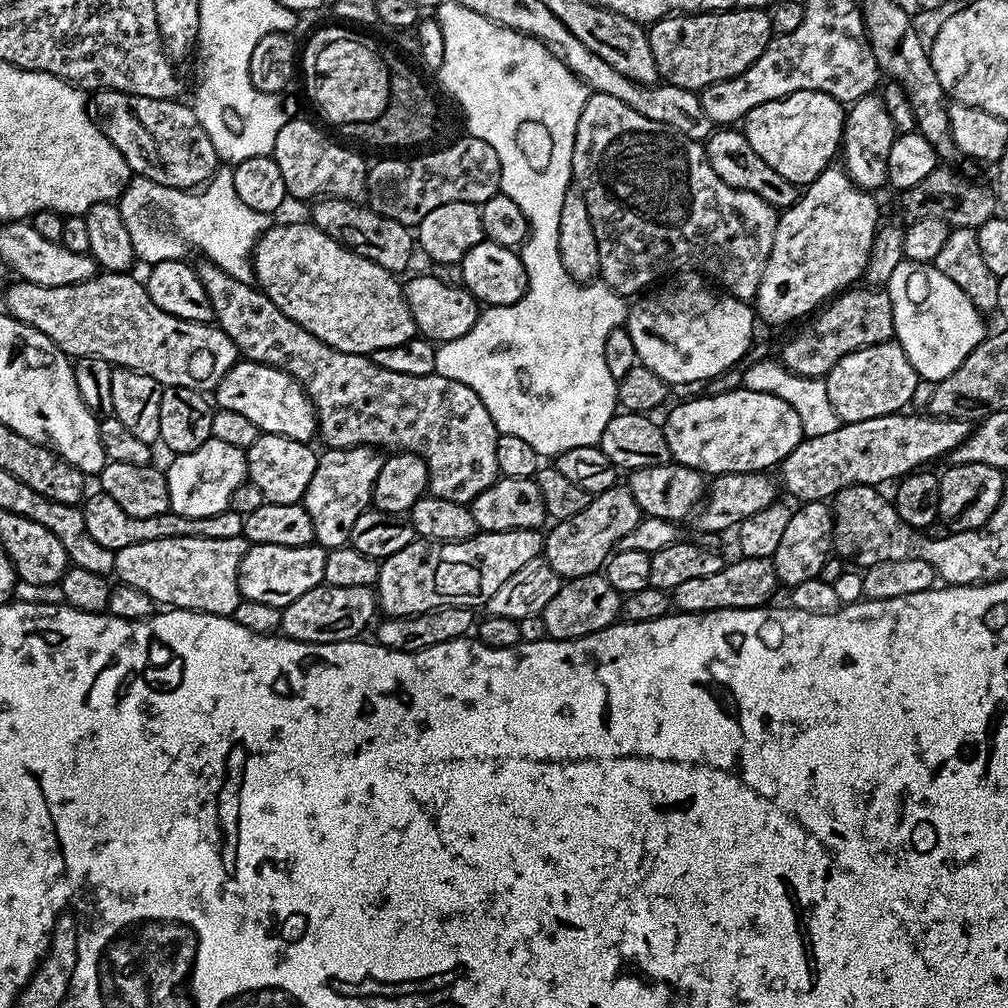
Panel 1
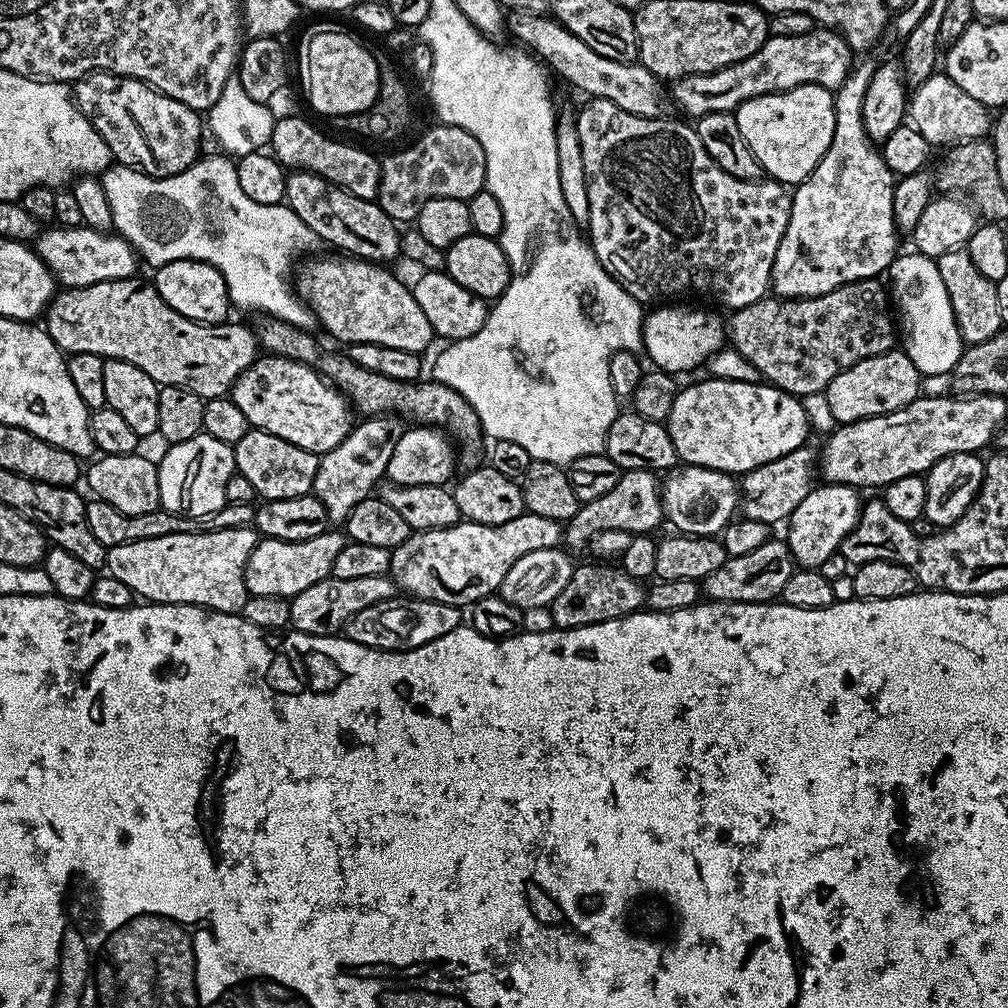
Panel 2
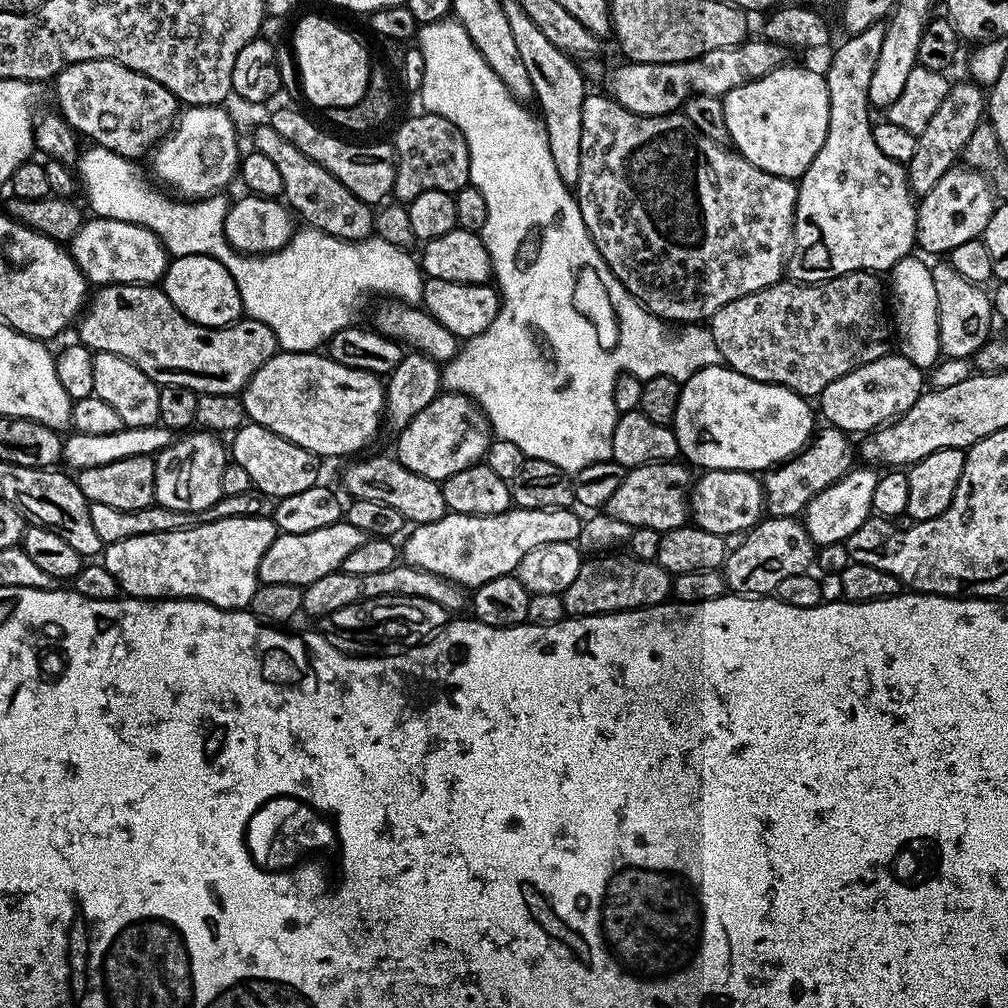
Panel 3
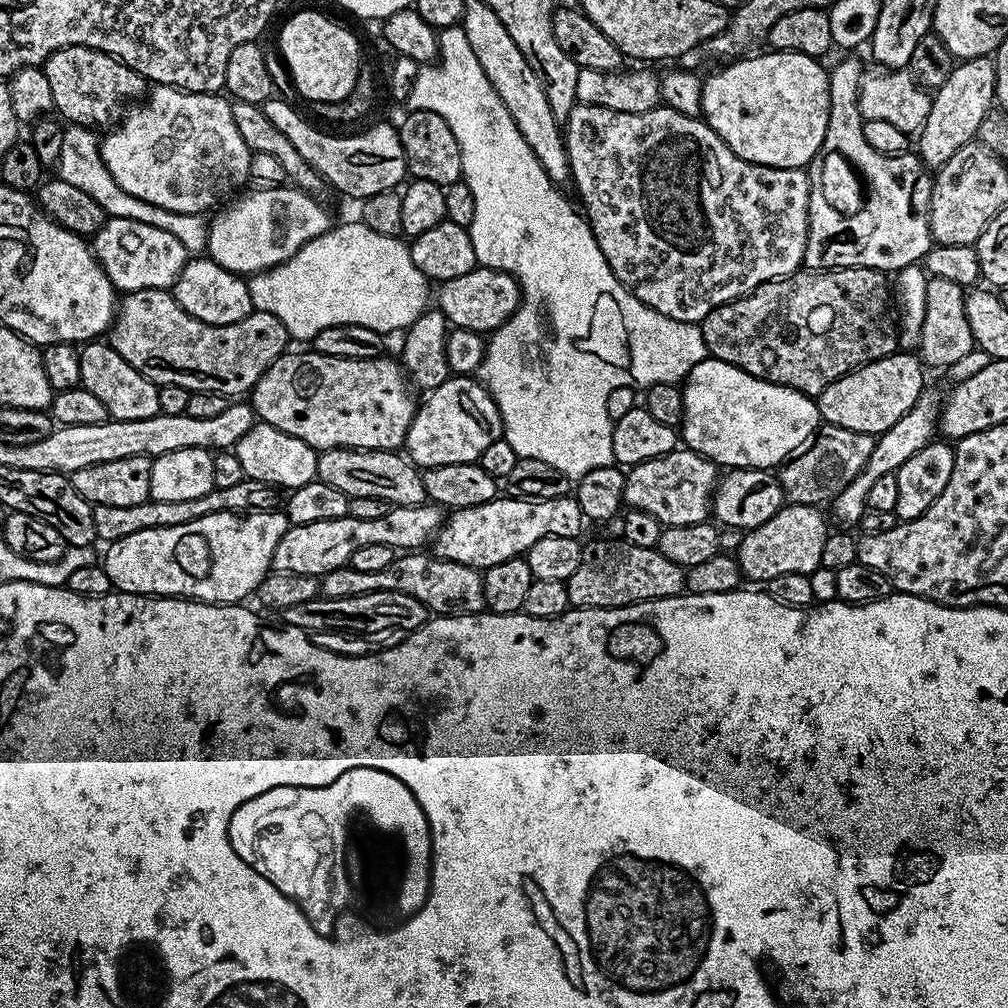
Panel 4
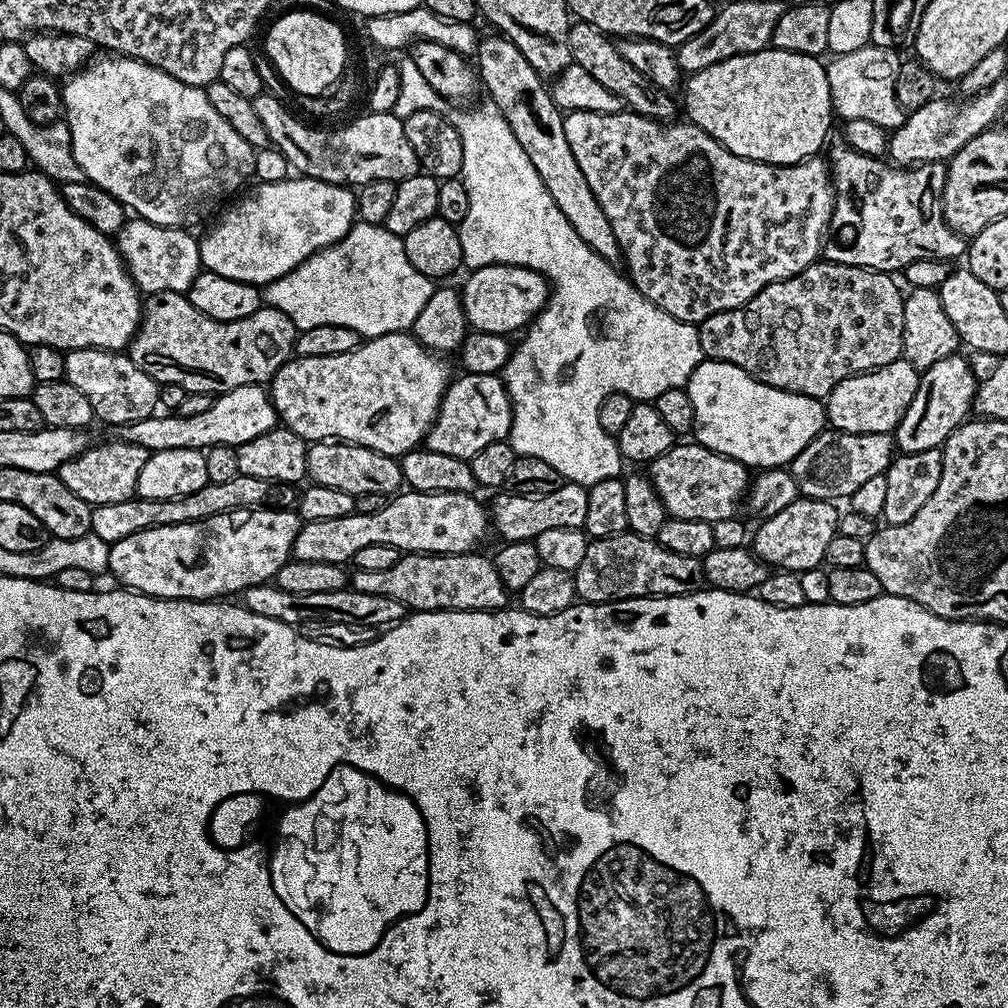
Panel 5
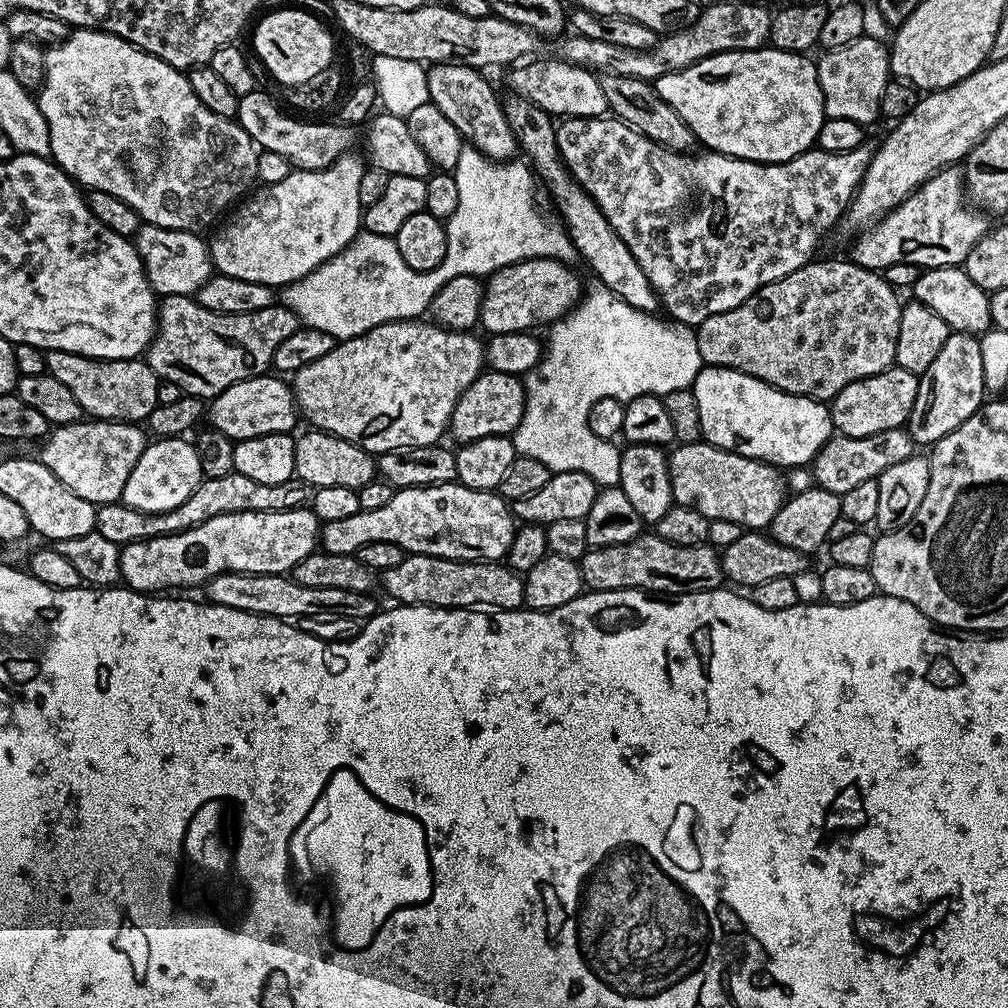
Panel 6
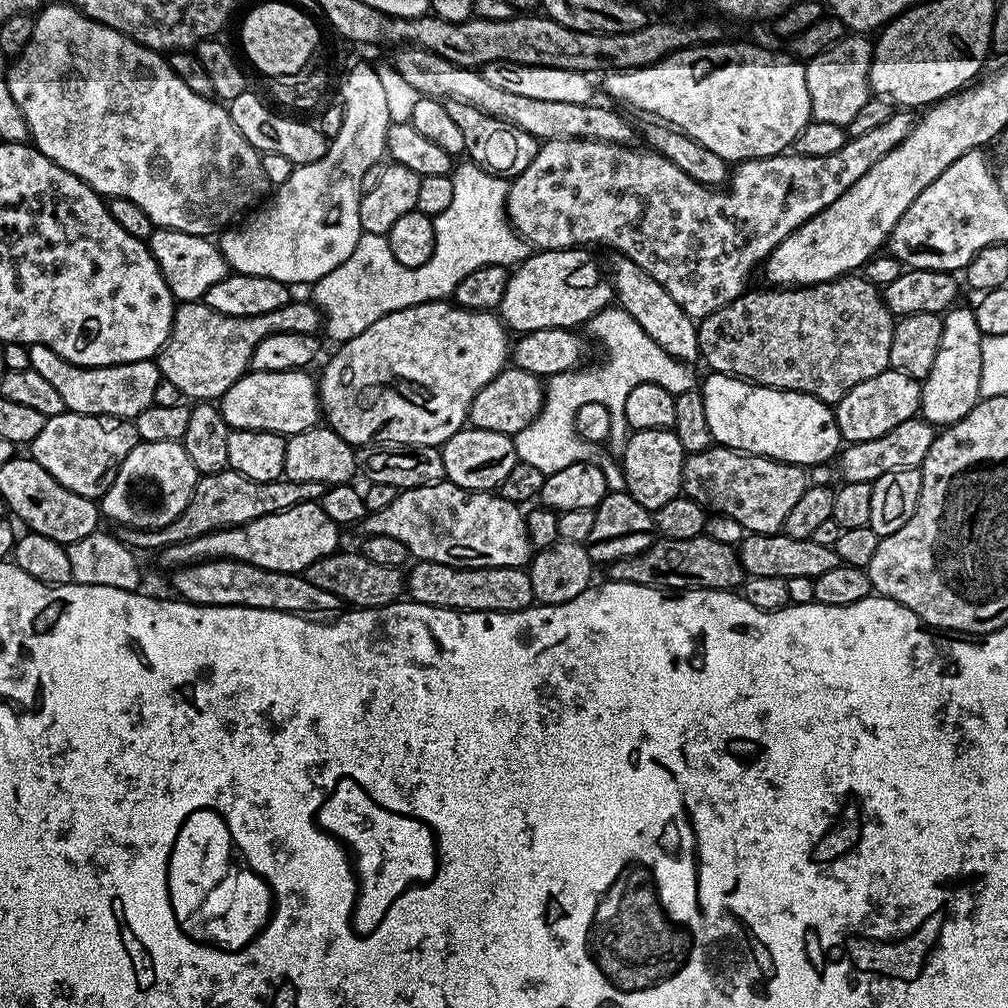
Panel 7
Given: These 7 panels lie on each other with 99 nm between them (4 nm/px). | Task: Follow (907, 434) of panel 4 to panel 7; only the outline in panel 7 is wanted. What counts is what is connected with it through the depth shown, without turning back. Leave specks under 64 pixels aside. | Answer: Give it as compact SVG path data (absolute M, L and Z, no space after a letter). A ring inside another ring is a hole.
M953 306L943 313L942 342L930 374L920 385L919 415L933 426L957 424L980 401L982 382L982 342L984 336L976 325L976 314L971 307Z

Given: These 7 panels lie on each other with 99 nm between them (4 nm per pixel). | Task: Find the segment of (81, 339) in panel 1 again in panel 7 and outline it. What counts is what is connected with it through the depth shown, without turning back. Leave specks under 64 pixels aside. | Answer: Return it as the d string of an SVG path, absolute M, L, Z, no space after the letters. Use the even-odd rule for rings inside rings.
M198 300L177 303L168 341L158 353L161 377L174 382L181 397L189 401L219 401L225 390L234 386L236 379L249 371L252 355L262 338L279 332L315 333L316 327L321 327L320 309L304 300L297 304L296 301L289 302L278 310L270 310L270 314L257 316L218 314L218 310Z

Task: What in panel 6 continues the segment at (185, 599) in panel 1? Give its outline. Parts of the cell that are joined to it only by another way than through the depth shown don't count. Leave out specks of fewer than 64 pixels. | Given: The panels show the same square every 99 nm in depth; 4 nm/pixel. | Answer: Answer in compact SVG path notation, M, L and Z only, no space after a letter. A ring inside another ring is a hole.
M308 506L285 512L218 514L218 518L210 518L185 532L123 545L120 549L120 580L133 592L160 594L165 591L163 588L196 588L199 584L201 587L218 574L227 572L253 572L267 576L288 574L298 562L302 562L302 558L317 551L321 527L322 522Z

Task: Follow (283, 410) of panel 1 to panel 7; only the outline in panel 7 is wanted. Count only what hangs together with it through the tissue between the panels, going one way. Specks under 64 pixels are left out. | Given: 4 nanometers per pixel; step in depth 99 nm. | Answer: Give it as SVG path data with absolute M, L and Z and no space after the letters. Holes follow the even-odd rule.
M447 299L431 300L425 304L391 312L388 316L378 318L378 322L374 322L374 326L366 326L366 330L362 330L362 334L343 341L337 347L340 349L329 358L328 365L324 368L324 373L318 376L318 391L323 419L326 421L327 427L334 429L347 444L353 446L379 446L382 444L431 444L433 446L443 446L455 432L459 432L461 428L465 427L468 411L478 394L478 390L482 390L482 386L486 386L486 382L490 382L498 373L503 372L509 363L510 336L508 340L507 335L509 336L509 333L495 311L462 308L459 304L449 302Z

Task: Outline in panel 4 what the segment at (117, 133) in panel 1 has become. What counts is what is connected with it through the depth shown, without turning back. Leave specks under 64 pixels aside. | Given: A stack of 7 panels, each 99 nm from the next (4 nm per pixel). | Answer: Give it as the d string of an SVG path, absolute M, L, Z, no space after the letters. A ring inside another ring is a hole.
M66 46L62 50L54 50L54 54L50 54L50 58L46 58L42 67L46 74L46 82L50 82L53 109L57 113L60 111L59 115L68 124L80 124L83 128L95 129L96 124L115 125L125 111L124 100L133 99L132 101L135 101L137 99L135 96L146 87L144 77L138 75L134 70L130 70L130 66L126 66L115 56L86 46Z

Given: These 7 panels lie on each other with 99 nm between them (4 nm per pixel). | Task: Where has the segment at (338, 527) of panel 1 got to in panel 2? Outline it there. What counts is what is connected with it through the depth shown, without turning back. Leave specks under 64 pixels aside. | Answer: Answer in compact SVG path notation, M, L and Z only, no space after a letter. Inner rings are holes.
M395 414L369 416L361 419L348 436L342 438L338 446L334 446L334 450L320 456L312 492L320 499L322 506L326 506L326 514L333 525L343 525L350 510L354 510L358 502L369 499L377 491L390 466L394 446L398 446L398 438L405 431L405 421Z

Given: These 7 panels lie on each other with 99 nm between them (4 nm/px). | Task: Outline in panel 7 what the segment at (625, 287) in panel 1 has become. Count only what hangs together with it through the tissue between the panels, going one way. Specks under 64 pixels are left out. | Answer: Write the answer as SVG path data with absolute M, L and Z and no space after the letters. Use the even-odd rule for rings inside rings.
M896 110L893 116L878 121L873 128L866 129L861 136L853 135L842 146L842 150L837 150L835 154L826 154L826 158L781 154L767 156L761 160L745 160L735 165L726 190L721 190L719 187L708 188L705 184L694 182L694 178L690 178L690 174L682 174L682 170L678 170L678 166L674 166L674 162L670 162L666 157L659 156L658 153L651 150L639 152L636 146L611 144L601 140L546 140L541 143L534 162L530 162L530 166L526 166L526 170L522 170L519 176L515 177L514 198L509 199L507 207L508 220L516 229L516 233L524 237L529 245L536 250L547 250L553 245L567 245L569 243L568 232L572 236L580 236L579 243L581 245L605 244L608 248L614 248L615 253L630 258L638 266L642 266L642 270L646 270L646 274L650 274L650 278L654 278L654 282L661 284L666 290L666 294L670 294L670 298L674 298L674 302L678 302L678 306L682 306L682 310L687 316L699 322L704 317L717 312L722 306L743 296L749 287L748 279L751 278L752 271L756 267L757 271L790 233L797 232L810 218L814 218L814 214L826 210L830 206L830 202L834 202L839 196L846 194L846 190L850 190L850 186L854 186L854 182L858 182L858 178L862 178L862 174L866 174L866 170L870 170L870 166L874 166L874 162L878 162L878 158L886 158L886 154L890 154L890 150L894 150L894 146L898 146L902 142L902 138L906 138L906 134L910 134L913 123L914 116L911 111Z

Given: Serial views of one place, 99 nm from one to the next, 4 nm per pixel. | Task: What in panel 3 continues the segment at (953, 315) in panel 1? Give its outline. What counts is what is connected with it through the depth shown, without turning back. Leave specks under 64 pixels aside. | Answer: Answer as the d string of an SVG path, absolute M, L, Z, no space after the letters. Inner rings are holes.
M909 254L900 259L890 270L890 292L894 297L894 320L898 325L898 352L921 370L931 369L941 359L938 338L938 302L934 294L932 269L926 263ZM893 292L893 293L892 293ZM896 295L896 300L895 296ZM897 304L897 308L896 308ZM900 323L900 324L899 324ZM900 344L900 348L899 348Z

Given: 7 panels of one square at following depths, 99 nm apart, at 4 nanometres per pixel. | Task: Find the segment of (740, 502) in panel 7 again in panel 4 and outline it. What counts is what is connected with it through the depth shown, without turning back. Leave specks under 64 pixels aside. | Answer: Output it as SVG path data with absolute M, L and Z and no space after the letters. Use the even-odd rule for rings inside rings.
M678 446L662 458L650 458L641 464L631 465L624 477L624 503L629 509L645 512L658 518L661 526L690 526L703 524L712 510L712 494L718 483L718 466L712 460L692 451L687 446Z

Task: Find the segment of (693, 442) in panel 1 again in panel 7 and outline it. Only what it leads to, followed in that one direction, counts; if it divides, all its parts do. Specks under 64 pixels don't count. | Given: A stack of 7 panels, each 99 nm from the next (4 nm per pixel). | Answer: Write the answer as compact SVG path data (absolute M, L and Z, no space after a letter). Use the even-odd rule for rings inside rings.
M712 372L705 380L703 377L702 391L706 422L717 445L801 466L827 464L841 451L835 411L810 394L767 388L721 372Z

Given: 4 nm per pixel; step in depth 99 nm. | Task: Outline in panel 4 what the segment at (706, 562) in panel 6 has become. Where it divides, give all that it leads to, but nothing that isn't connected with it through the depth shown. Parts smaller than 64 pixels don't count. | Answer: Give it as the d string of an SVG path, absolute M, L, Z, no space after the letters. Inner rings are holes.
M592 540L582 547L582 558L578 562L578 570L570 574L568 579L568 602L574 608L621 608L647 600L661 600L671 596L679 596L685 591L685 569L680 568L670 558L666 558L659 548L634 546L628 540Z

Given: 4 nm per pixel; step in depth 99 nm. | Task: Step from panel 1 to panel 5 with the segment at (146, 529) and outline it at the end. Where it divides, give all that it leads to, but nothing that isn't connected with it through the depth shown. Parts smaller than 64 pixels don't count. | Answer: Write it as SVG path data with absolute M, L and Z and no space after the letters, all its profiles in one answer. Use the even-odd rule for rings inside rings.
M238 475L230 478L230 482L204 484L202 490L194 490L194 494L186 494L178 498L142 498L135 495L126 502L97 504L92 509L90 526L91 531L98 538L102 538L102 542L111 545L114 542L122 542L122 538L130 538L130 534L138 534L138 530L189 524L223 512L233 512L239 508L259 508L268 505L288 510L297 503L297 500L297 489L291 484L274 484L271 480Z

